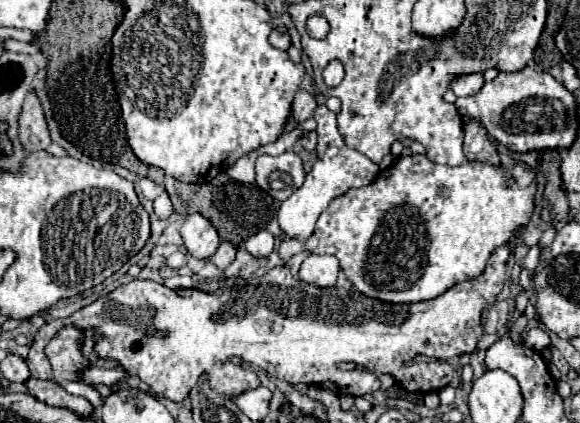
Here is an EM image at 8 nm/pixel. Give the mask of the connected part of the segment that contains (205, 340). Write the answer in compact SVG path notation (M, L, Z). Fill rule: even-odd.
M508 246L498 248L490 256L486 270L478 278L458 282L456 286L452 286L438 298L416 302L416 304L384 304L376 298L368 298L360 294L354 288L350 290L336 288L336 286L318 288L314 284L308 284L296 278L288 266L276 266L268 270L266 274L252 278L246 286L224 292L220 296L200 292L200 290L170 290L152 280L132 280L128 284L118 286L108 296L98 298L90 306L74 312L72 316L64 320L46 322L34 336L26 364L34 378L52 378L50 374L52 366L48 364L44 356L44 346L62 326L74 324L82 330L98 328L100 340L96 342L96 348L94 348L98 356L118 360L128 372L138 374L140 380L144 380L154 392L162 394L164 398L172 402L184 402L203 373L208 376L214 364L231 362L232 357L242 358L244 362L252 364L254 368L264 370L266 374L278 380L286 380L290 384L300 384L300 382L316 384L320 388L328 388L336 392L338 396L364 396L364 394L376 392L380 388L380 380L378 380L380 374L392 375L395 382L398 382L408 392L428 394L432 390L442 390L444 386L450 384L454 368L445 361L446 358L472 354L476 348L476 342L480 342L482 338L480 314L484 306L494 302L496 296L504 288L508 256L510 256ZM340 362L354 362L356 366L364 370L346 372L338 368Z

